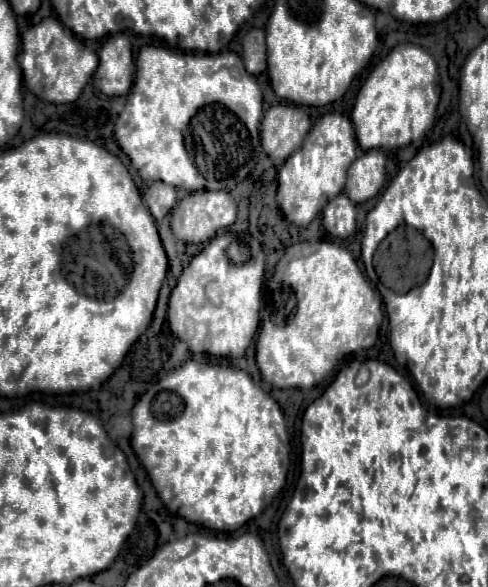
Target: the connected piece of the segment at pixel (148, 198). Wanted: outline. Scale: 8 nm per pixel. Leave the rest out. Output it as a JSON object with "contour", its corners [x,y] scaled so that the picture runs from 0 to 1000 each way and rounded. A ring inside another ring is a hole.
{"contour":[[[318,308],[314,315],[305,315],[293,329],[293,339],[297,346],[305,349],[314,370],[322,376],[334,376],[334,370],[350,359],[350,353],[359,349],[359,339],[363,339],[363,325],[355,315],[342,315],[342,312],[330,312],[330,308]]]}

